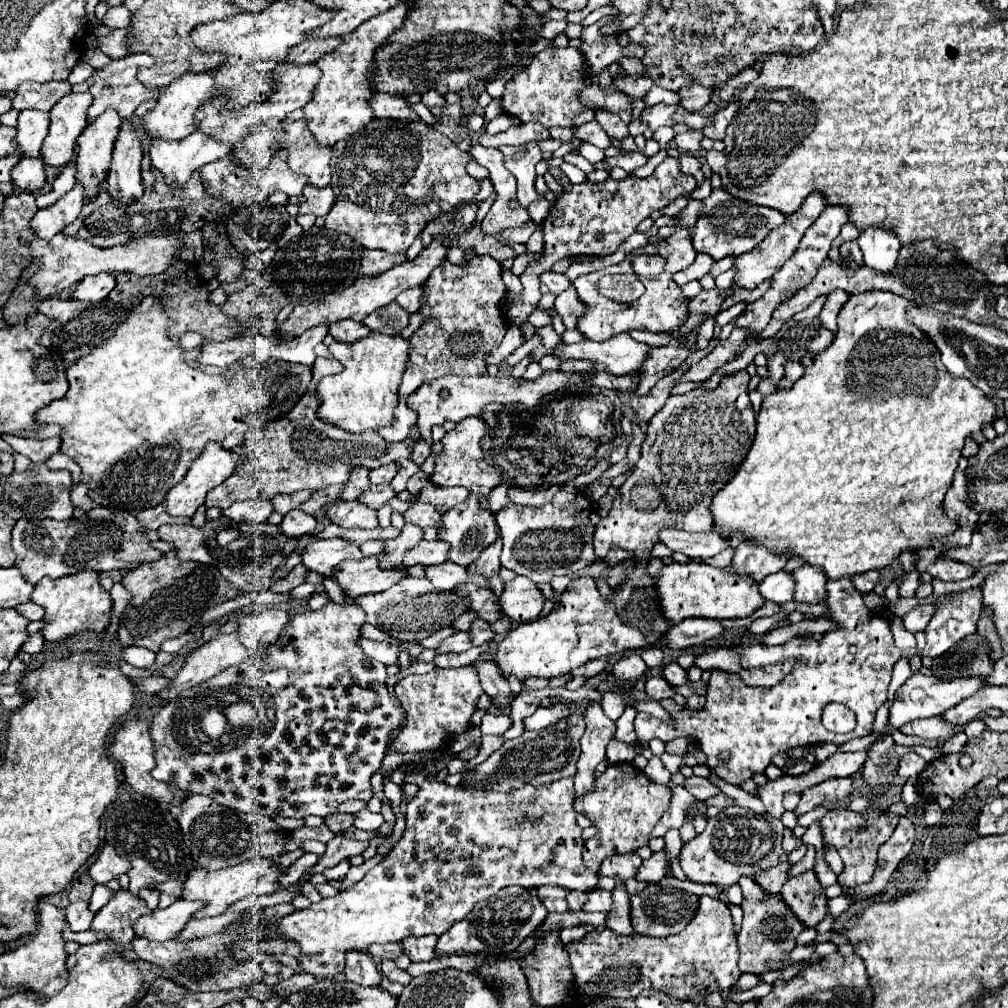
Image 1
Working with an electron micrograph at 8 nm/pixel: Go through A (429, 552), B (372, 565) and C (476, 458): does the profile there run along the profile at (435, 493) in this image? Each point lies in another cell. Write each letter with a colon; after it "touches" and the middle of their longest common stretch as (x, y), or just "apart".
A: apart
B: apart
C: touches (450, 487)

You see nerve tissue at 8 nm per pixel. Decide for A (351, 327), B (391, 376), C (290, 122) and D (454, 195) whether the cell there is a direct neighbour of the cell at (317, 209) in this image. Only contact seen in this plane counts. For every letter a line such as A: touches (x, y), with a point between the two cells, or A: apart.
A: apart
B: apart
C: touches (318, 186)
D: touches (334, 201)

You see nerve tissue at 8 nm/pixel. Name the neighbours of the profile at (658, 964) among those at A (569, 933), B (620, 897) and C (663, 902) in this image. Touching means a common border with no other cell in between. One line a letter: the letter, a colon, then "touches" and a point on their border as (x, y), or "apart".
A: touches (578, 938)
B: touches (620, 934)
C: touches (678, 931)

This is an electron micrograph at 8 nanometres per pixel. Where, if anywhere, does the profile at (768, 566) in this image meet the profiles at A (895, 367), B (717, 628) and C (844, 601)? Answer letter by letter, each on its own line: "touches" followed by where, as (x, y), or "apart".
A: touches (768, 547)
B: apart
C: apart

